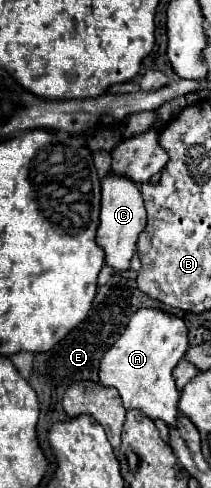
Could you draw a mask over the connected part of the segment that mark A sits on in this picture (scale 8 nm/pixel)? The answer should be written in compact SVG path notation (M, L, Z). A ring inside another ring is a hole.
M139 309L129 319L121 337L101 357L99 381L105 387L115 387L127 409L141 409L151 419L163 419L167 425L175 425L179 391L171 371L187 347L189 339L183 319L161 309Z

